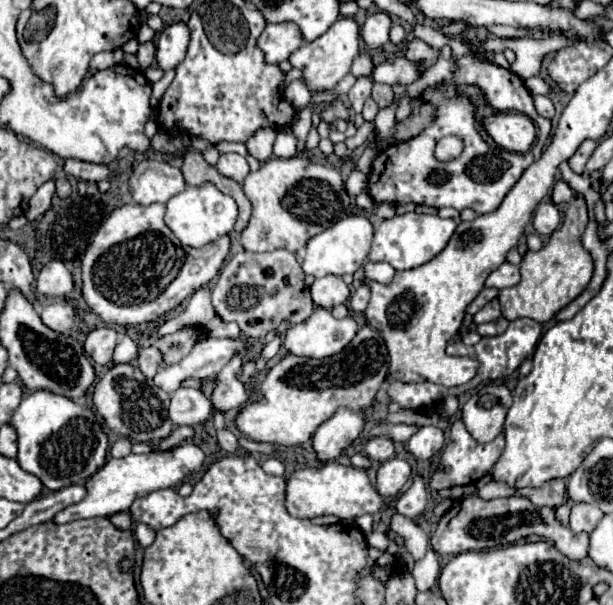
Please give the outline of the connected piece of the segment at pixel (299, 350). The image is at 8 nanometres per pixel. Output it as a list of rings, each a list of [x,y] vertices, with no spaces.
[[[316,308],[314,314],[294,324],[284,338],[284,348],[296,356],[326,358],[340,352],[356,334],[358,326],[352,318],[336,320],[330,310]]]

